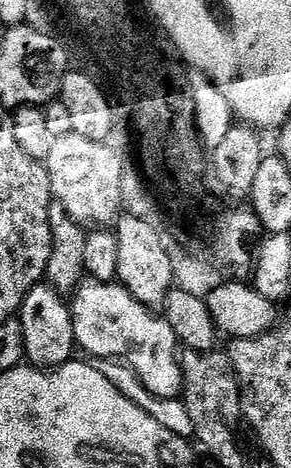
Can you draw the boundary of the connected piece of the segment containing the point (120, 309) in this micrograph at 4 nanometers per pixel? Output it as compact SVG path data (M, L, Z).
M90 283L78 287L72 299L74 337L79 348L98 359L127 359L138 379L158 399L178 399L182 393L180 344L172 325L143 307L121 283Z

